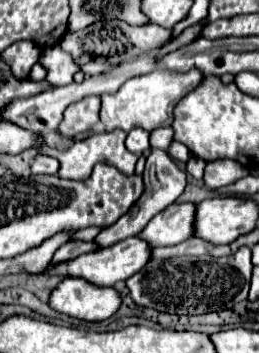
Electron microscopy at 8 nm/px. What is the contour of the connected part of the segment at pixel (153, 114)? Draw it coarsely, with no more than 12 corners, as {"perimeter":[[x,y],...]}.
{"perimeter":[[153,71],[101,95],[105,131],[169,127],[203,75]]}

